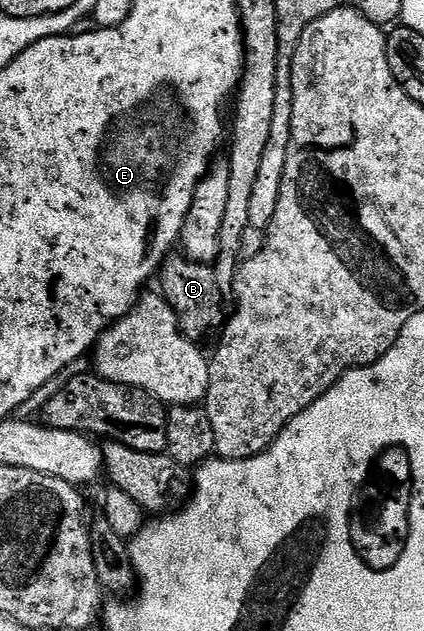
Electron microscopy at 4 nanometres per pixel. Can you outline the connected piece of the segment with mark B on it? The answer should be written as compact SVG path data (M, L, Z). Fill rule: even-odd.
M171 254L166 257L160 269L162 288L160 295L172 306L176 314L176 322L180 330L188 339L202 342L205 336L210 336L219 331L228 319L228 311L222 305L223 293L218 290L216 274L213 267L201 264L195 260L187 260L185 255Z

